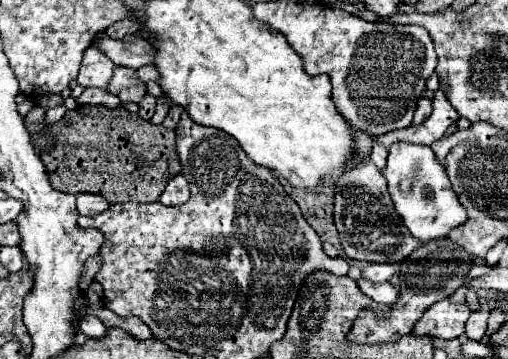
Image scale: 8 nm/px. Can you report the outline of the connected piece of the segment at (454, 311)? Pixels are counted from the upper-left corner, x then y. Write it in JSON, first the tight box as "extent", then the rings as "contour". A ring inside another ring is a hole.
{"extent":[412,299,470,339],"contour":[[[442,299],[432,303],[424,315],[416,321],[412,335],[414,337],[438,337],[438,339],[456,339],[464,335],[464,325],[470,317],[466,303],[452,303]]]}

